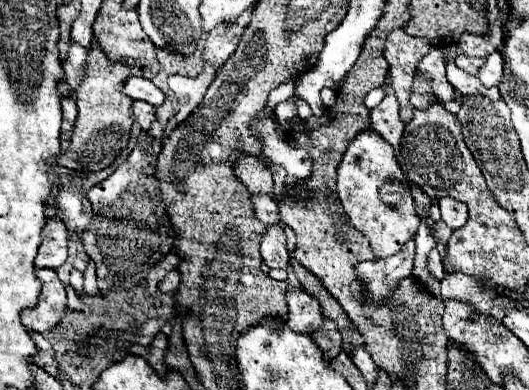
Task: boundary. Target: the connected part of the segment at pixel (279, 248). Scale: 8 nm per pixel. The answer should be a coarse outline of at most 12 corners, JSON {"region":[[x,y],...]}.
{"region":[[281,224],[267,226],[261,256],[269,268],[289,268]]}

